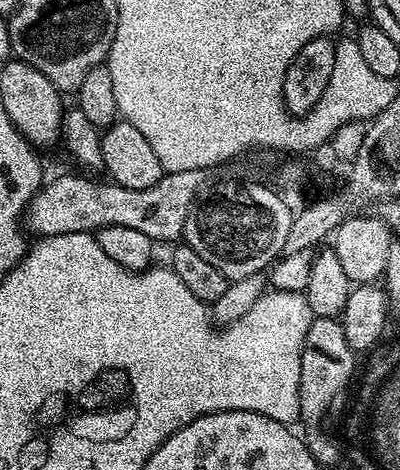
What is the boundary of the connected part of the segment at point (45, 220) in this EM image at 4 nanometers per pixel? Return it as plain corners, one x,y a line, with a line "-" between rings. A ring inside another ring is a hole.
203,169
165,173
157,185
149,185
149,189
125,189
120,183
97,183
93,180
96,178
78,174
48,178
32,197
25,212
25,227
32,236
46,237
82,231
98,233
103,227
125,225
127,229
138,229
140,233
145,233
145,237
156,244
171,245
182,240
191,208
208,186
208,172

